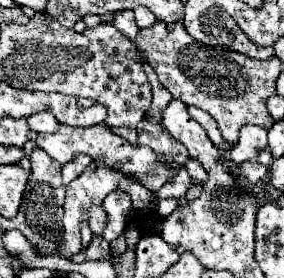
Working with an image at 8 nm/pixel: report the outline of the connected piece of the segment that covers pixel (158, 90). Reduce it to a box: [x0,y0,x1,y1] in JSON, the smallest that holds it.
[144,64,172,108]

